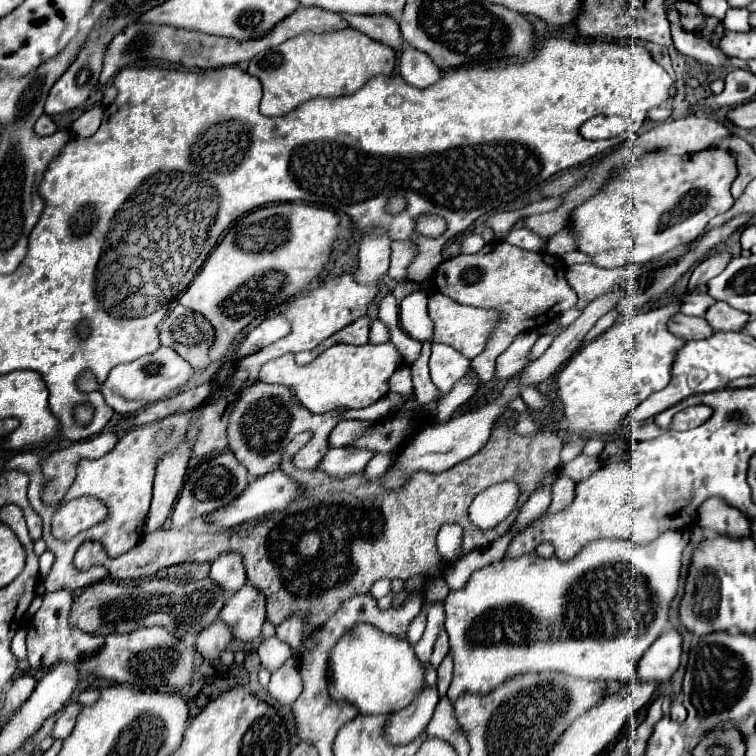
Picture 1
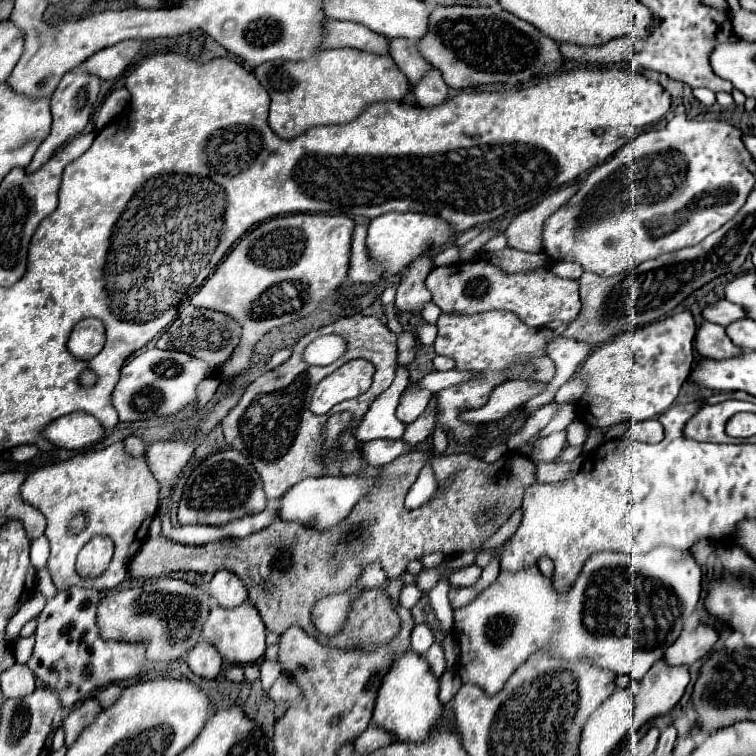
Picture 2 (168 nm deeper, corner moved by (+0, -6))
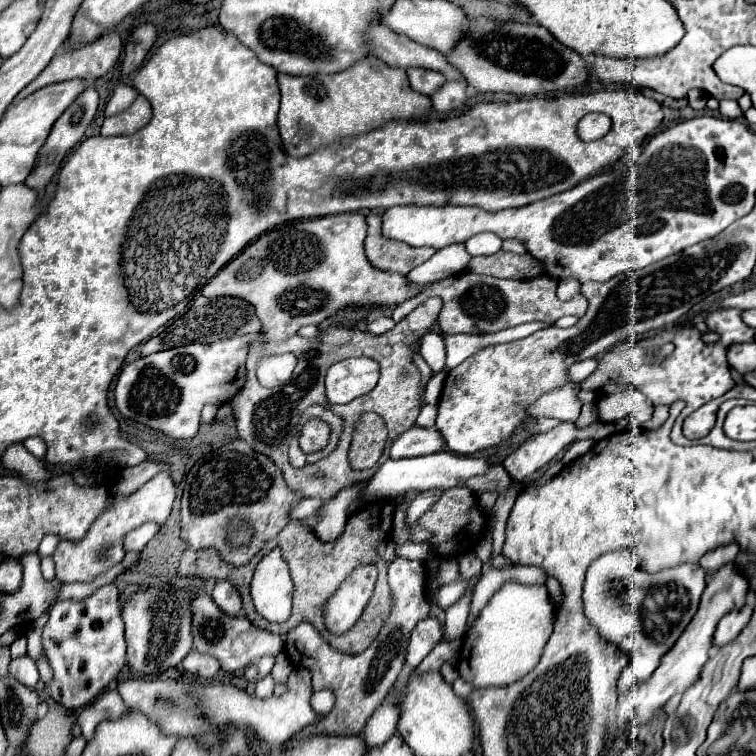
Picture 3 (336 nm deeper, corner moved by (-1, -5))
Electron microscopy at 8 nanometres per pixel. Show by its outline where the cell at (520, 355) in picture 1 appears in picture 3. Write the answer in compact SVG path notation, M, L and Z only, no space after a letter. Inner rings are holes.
M595 358L575 362L575 364L571 364L571 366L567 368L567 376L569 376L569 380L571 380L571 382L579 384L579 382L583 382L589 374L593 374L593 372L595 372L597 364L599 364L599 362L597 362Z

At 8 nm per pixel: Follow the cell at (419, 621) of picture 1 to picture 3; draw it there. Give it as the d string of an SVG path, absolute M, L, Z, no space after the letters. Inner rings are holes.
M425 618L421 620L413 632L411 632L411 642L407 648L407 668L417 668L421 660L441 642L441 624L437 618Z

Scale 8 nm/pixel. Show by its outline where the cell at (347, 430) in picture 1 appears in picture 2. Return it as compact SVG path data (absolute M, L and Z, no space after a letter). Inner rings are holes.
M398 367L396 379L392 387L388 387L368 409L368 415L362 419L360 427L356 429L356 437L360 441L372 439L400 439L406 431L406 423L402 423L394 411L398 405L398 397L402 395L404 387L408 385L410 375L406 367Z

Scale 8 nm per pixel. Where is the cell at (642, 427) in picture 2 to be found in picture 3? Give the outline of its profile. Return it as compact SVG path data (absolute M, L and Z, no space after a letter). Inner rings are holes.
M655 406L653 418L649 422L641 424L641 428L643 430L655 430L655 428L659 428L667 420L667 416L669 416L669 406Z

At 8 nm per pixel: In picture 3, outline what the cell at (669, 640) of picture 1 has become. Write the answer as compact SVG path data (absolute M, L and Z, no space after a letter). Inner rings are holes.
M747 602L743 608L725 614L725 616L719 620L717 628L715 628L713 646L715 646L715 648L721 648L721 646L725 646L727 642L731 642L731 640L741 632L741 628L749 622L751 612L753 612L753 602Z

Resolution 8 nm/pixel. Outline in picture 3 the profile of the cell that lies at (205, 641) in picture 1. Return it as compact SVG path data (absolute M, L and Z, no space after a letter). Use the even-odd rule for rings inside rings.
M191 650L191 652L187 654L187 658L183 660L183 668L185 668L185 672L189 672L189 674L193 674L193 676L211 680L221 666L219 666L219 660L217 660L217 658L207 656L207 654L201 654L201 652L197 652L197 650Z

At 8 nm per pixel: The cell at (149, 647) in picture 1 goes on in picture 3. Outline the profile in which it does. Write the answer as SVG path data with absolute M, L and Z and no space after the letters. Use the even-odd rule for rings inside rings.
M105 584L83 600L61 600L51 608L49 622L43 628L43 650L53 668L53 680L47 690L55 702L67 708L89 704L127 664L119 610L121 604L115 584Z

